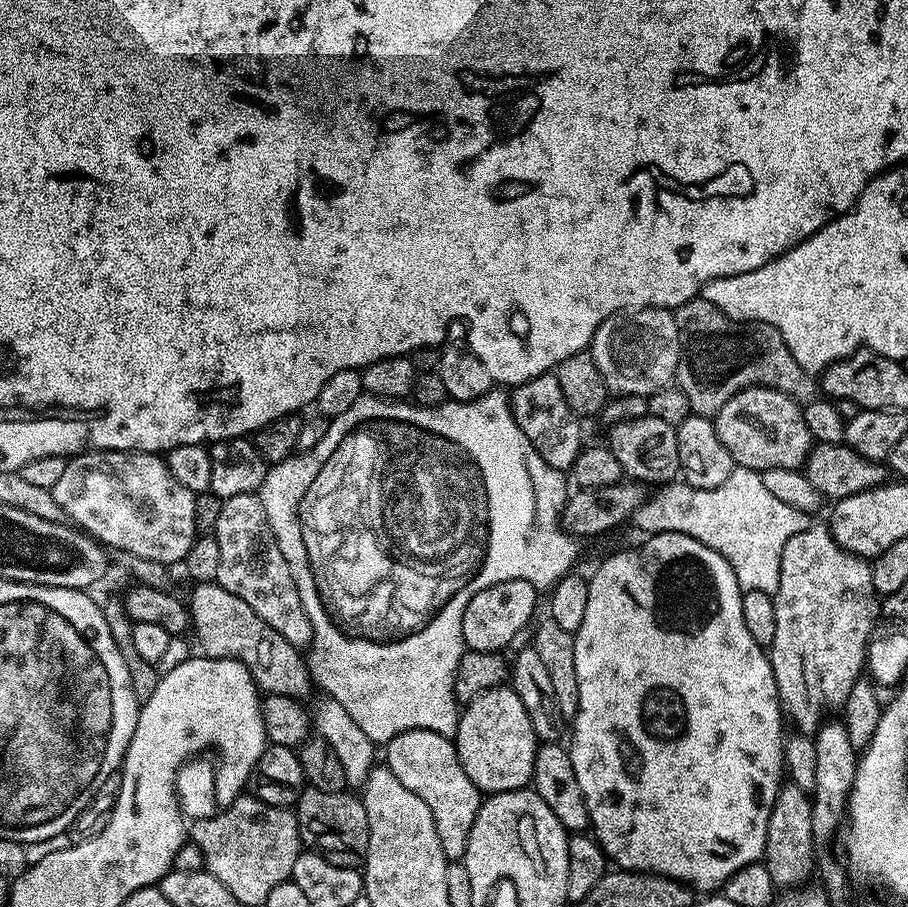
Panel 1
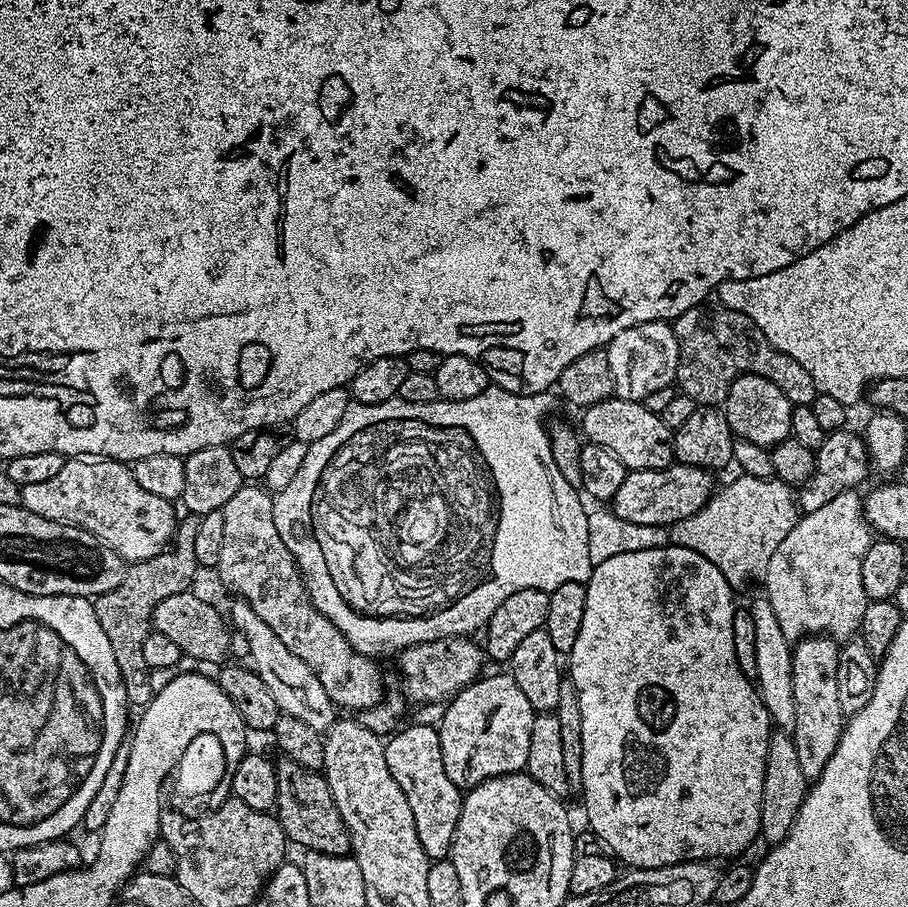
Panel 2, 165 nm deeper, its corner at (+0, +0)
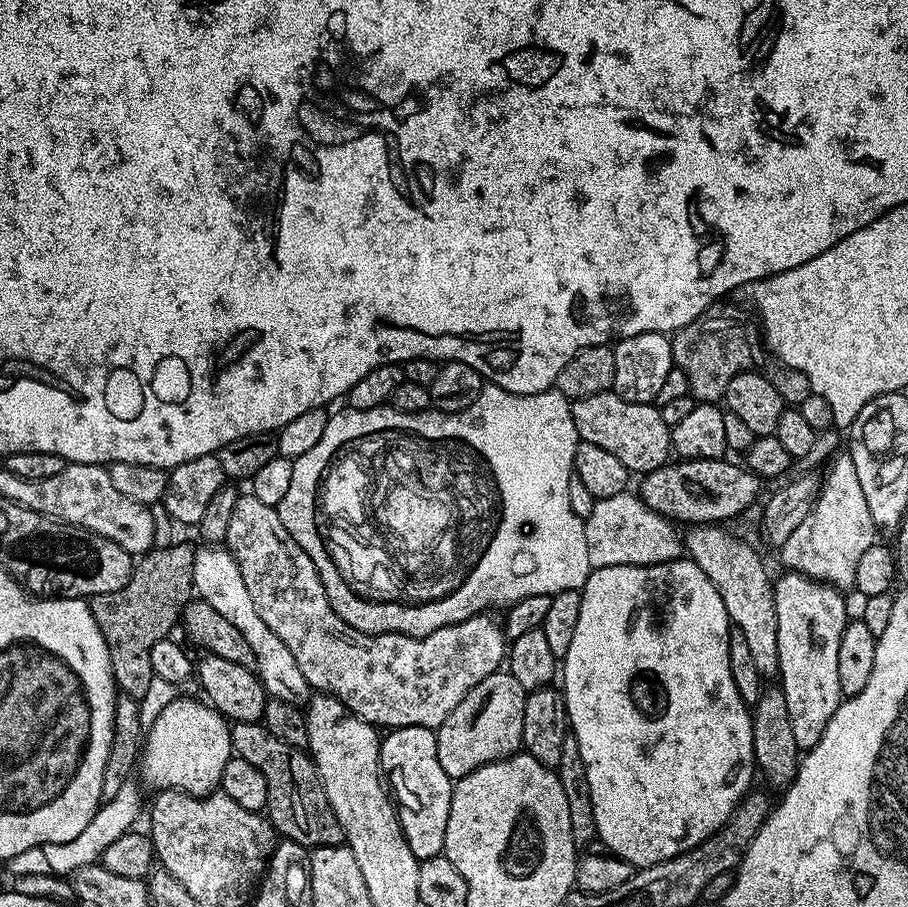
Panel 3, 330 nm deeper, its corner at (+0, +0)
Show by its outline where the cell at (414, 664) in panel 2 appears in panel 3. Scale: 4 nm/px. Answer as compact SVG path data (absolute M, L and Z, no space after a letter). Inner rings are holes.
M241 494L238 498L238 502L234 506L234 514L230 518L230 530L228 531L226 547L238 562L238 568L242 570L242 582L246 582L246 590L250 590L250 599L254 602L254 610L258 610L258 614L262 614L262 622L266 622L266 626L270 626L270 630L274 630L274 634L278 634L278 638L282 638L282 642L286 642L286 650L290 650L290 654L294 654L294 662L298 662L298 670L302 670L308 685L319 693L335 696L337 700L342 701L348 707L352 715L361 716L367 724L379 726L381 729L384 727L384 730L409 728L410 726L422 726L423 728L435 730L440 727L442 722L446 722L450 710L454 710L454 706L458 706L458 702L462 702L462 698L466 698L466 694L470 690L474 690L474 686L478 686L478 682L482 682L482 678L486 678L490 673L497 671L505 663L505 629L500 624L496 625L488 617L488 614L471 616L462 622L439 628L425 636L403 636L400 632L369 634L359 632L354 626L350 626L333 610L332 603L322 586L322 578L318 574L314 562L306 554L306 550L302 550L302 546L298 546L294 542L294 538L288 533L286 526L282 526L279 511L275 507L260 502L254 495Z

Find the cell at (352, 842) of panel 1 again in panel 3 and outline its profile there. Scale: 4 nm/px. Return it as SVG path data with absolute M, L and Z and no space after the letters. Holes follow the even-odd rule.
M263 723L259 724L237 724L231 725L232 751L241 756L250 766L262 772L262 778L266 778L266 790L268 791L268 806L266 809L267 819L281 837L287 838L300 844L309 850L321 848L322 846L334 846L345 843L344 827L338 822L330 802L326 798L326 790L320 781L320 772L316 769L316 762L305 749L295 748L270 734Z

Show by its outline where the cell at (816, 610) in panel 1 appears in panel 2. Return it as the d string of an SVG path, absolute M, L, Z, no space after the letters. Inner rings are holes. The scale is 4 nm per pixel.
M856 490L838 494L838 498L826 502L826 506L805 512L797 519L794 530L790 530L790 534L778 542L778 550L774 550L770 566L766 566L762 577L763 591L788 641L799 642L806 636L823 634L843 642L859 633L869 603L866 590L862 590L862 558L866 558L866 550L873 539L874 533L864 519L864 501L861 493Z

